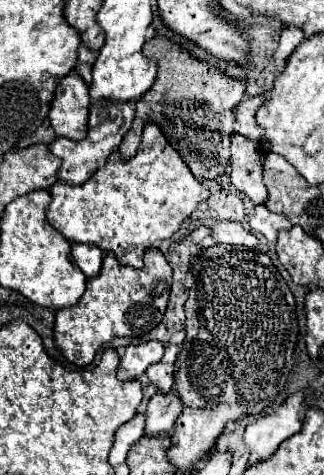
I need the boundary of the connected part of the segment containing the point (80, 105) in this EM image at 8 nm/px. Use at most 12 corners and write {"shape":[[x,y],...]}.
{"shape":[[75,71],[59,83],[49,119],[55,133],[85,139],[87,83]]}

